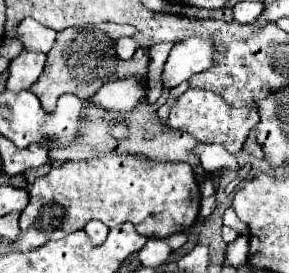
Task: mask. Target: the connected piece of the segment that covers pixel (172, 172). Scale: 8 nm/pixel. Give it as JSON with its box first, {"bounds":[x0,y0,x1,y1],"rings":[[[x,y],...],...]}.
{"bounds":[16,152,200,250],"rings":[[[108,152],[100,154],[90,160],[80,162],[64,162],[62,166],[52,168],[46,176],[40,176],[28,188],[30,200],[28,206],[22,210],[20,226],[22,234],[16,240],[18,250],[30,250],[42,246],[50,240],[60,240],[70,232],[82,230],[88,220],[98,218],[108,228],[114,228],[122,222],[132,222],[136,232],[146,238],[168,238],[178,232],[186,232],[200,212],[200,190],[196,184],[196,174],[190,164],[186,162],[156,162],[136,154],[122,154],[122,152]]]}

